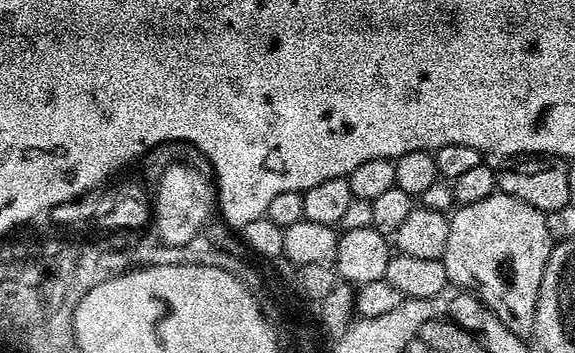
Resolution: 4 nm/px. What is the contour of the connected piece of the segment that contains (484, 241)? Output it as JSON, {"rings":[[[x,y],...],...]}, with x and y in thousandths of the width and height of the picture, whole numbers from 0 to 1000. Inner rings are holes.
{"rings":[[[861,538],[837,572],[791,586],[781,615],[779,697],[767,731],[777,796],[830,833],[883,935],[920,955],[929,938],[939,788],[960,700],[950,603]]]}

